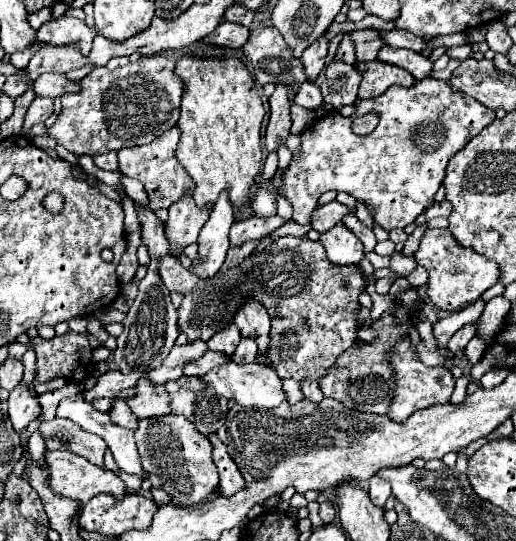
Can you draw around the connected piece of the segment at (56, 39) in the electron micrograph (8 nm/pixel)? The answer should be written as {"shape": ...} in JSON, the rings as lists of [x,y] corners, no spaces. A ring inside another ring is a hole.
{"shape":[[[57,17],[51,19],[49,23],[45,23],[39,31],[37,31],[37,39],[45,41],[47,45],[69,45],[69,43],[81,43],[81,55],[87,57],[91,51],[91,43],[93,37],[97,33],[93,29],[89,29],[83,21],[79,19],[71,19],[71,17]]]}

